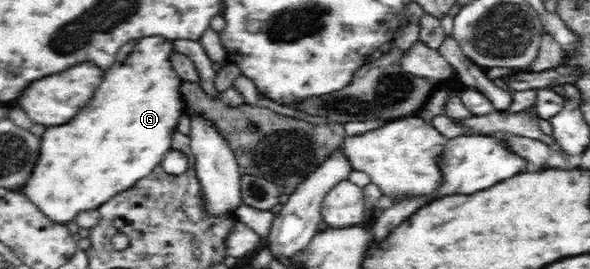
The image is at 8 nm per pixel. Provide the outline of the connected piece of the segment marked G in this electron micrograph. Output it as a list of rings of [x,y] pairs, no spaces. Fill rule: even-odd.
[[[146,36],[138,39],[136,46],[130,42],[130,52],[118,52],[116,64],[104,72],[104,82],[90,100],[90,106],[86,106],[86,110],[82,110],[74,122],[48,128],[40,138],[40,156],[17,192],[22,193],[26,201],[30,201],[51,224],[74,224],[80,213],[96,210],[150,174],[170,151],[178,117],[186,110],[184,100],[178,92],[180,78],[171,70],[168,61],[168,52],[173,48],[171,41],[163,37]]]

